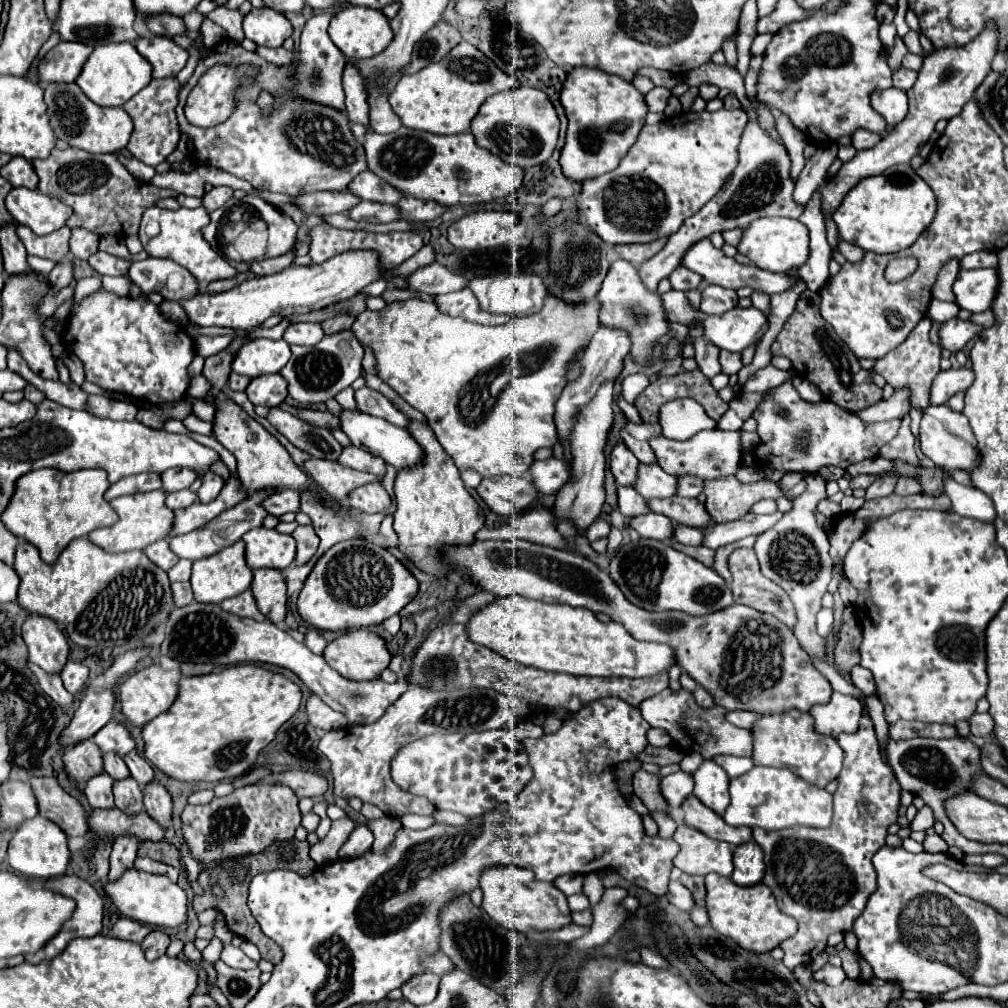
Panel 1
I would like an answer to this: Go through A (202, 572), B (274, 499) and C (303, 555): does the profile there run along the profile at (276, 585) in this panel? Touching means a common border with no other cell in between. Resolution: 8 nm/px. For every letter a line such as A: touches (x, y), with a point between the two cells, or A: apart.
A: touches (251, 580)
B: apart
C: apart

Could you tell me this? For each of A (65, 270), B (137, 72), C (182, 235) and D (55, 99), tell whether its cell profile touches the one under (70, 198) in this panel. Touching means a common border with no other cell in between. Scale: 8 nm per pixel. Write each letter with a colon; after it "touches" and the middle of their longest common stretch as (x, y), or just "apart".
A: apart
B: apart
C: touches (141, 217)
D: touches (91, 151)

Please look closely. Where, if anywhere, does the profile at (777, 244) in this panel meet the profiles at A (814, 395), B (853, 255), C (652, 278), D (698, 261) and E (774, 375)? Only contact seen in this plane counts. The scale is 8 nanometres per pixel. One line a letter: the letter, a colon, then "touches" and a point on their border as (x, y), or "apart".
A: apart
B: apart
C: touches (770, 216)
D: touches (767, 270)
E: apart

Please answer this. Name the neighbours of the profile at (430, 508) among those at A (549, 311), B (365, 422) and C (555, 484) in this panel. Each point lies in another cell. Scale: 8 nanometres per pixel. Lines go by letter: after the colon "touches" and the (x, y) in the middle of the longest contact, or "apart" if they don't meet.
A: touches (443, 447)
B: touches (419, 445)
C: apart

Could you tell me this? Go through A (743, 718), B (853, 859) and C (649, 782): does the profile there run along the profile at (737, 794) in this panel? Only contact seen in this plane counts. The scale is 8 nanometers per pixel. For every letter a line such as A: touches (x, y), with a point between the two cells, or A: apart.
A: apart
B: touches (800, 825)
C: apart

